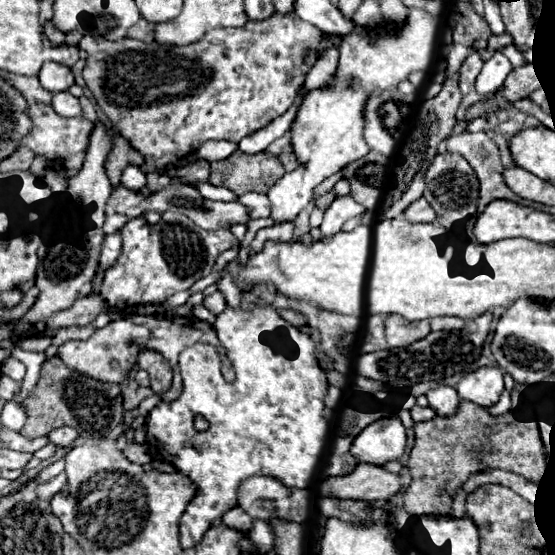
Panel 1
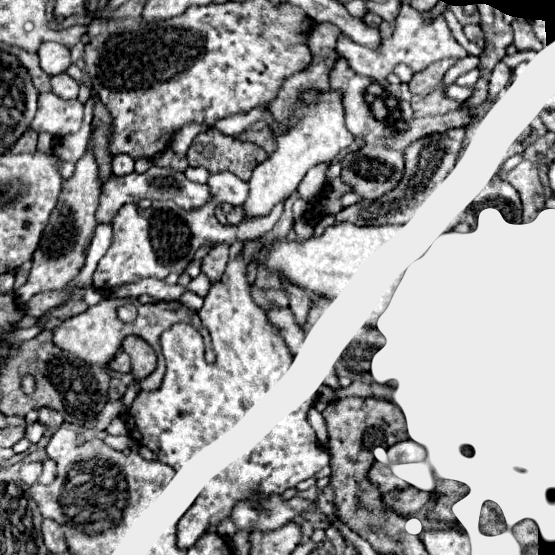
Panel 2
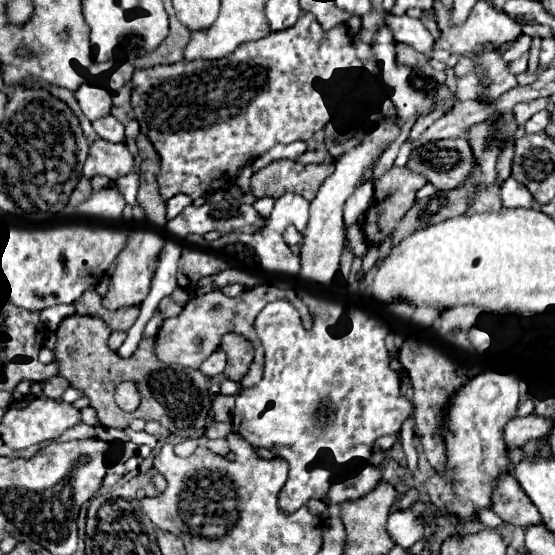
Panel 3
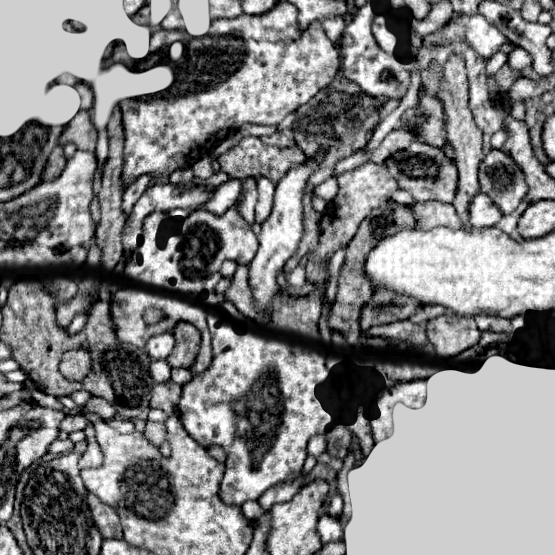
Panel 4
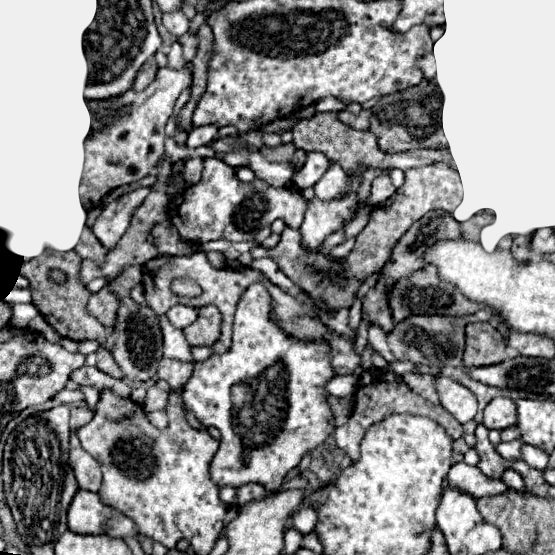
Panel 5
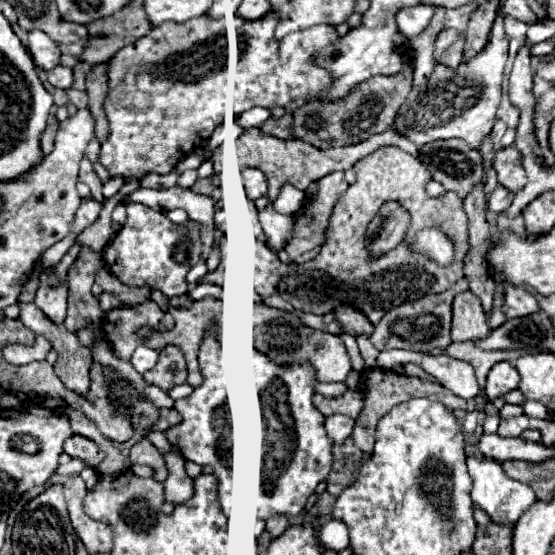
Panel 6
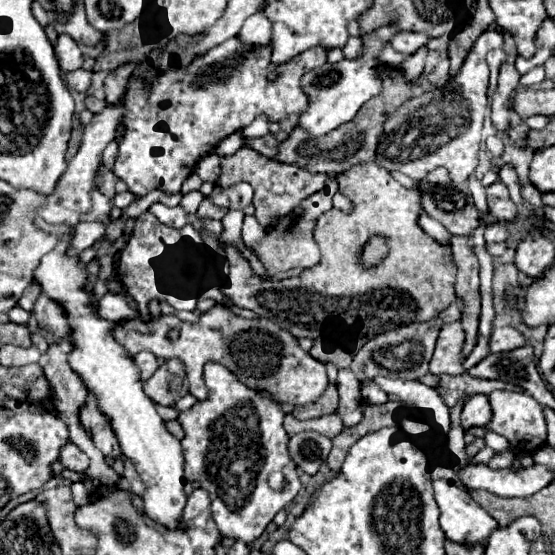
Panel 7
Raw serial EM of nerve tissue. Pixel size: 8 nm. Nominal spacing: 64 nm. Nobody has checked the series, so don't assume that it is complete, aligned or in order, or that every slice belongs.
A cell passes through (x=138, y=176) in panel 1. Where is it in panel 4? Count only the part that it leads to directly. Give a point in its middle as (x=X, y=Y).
(x=134, y=192)

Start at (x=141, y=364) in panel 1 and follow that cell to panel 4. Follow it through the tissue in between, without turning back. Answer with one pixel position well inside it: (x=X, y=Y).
(x=189, y=339)

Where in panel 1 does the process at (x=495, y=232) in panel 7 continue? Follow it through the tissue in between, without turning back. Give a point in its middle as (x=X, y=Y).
(x=421, y=212)

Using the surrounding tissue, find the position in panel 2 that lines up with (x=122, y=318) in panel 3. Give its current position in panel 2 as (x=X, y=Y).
(x=34, y=306)

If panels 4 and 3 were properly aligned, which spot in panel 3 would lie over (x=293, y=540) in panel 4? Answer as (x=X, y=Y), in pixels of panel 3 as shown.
(x=360, y=545)

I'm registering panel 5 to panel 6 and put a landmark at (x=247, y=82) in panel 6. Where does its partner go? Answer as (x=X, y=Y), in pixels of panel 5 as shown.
(x=334, y=67)

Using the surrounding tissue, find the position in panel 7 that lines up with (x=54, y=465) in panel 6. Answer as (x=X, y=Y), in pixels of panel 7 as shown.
(x=42, y=468)

